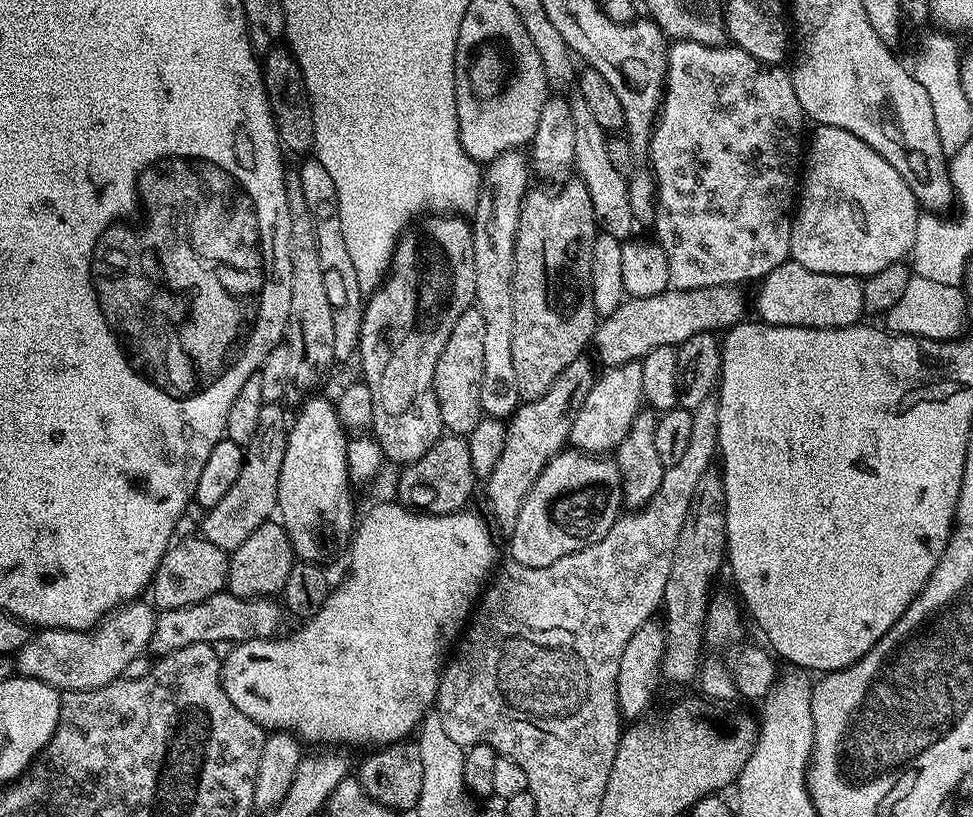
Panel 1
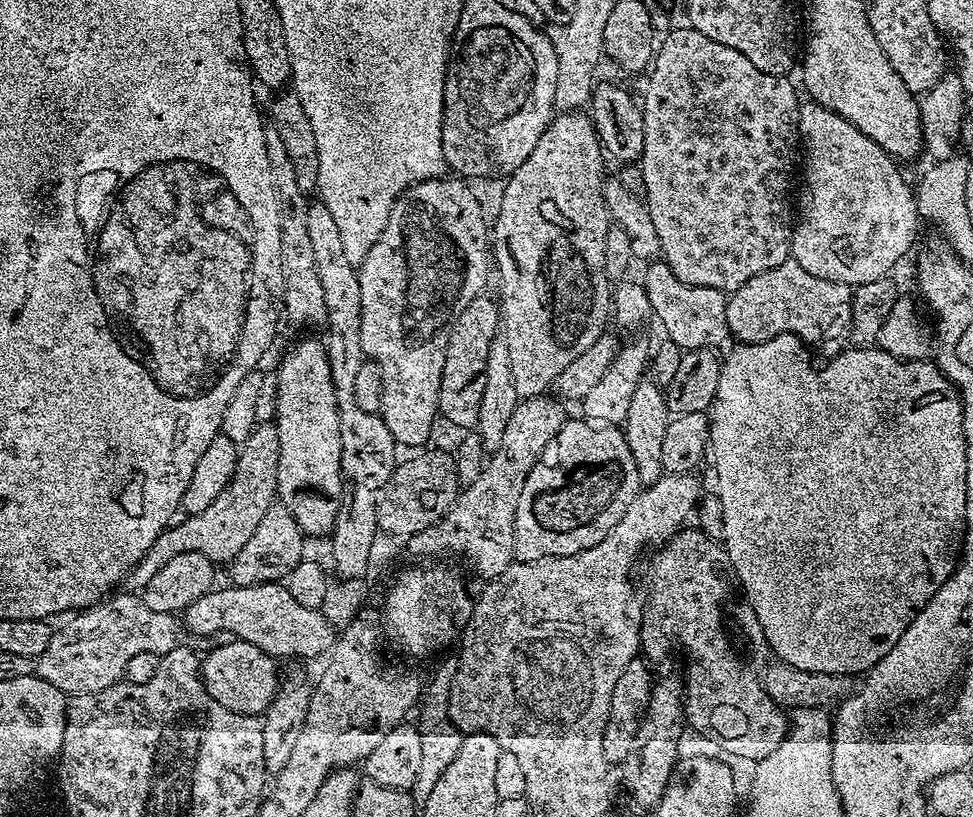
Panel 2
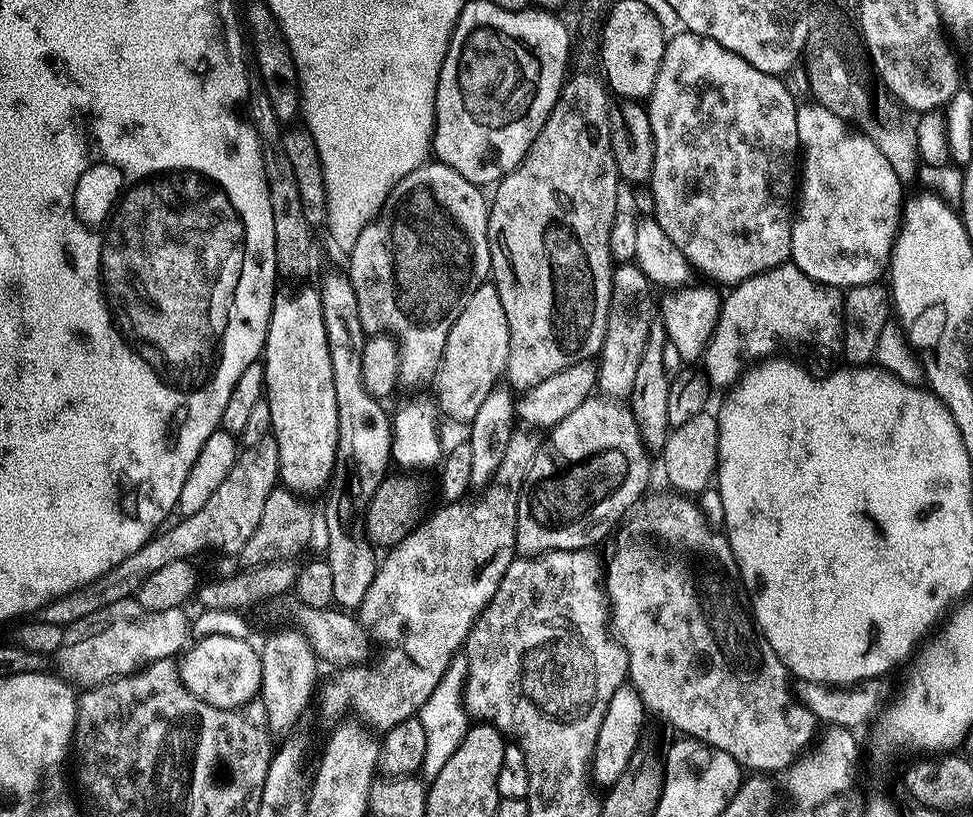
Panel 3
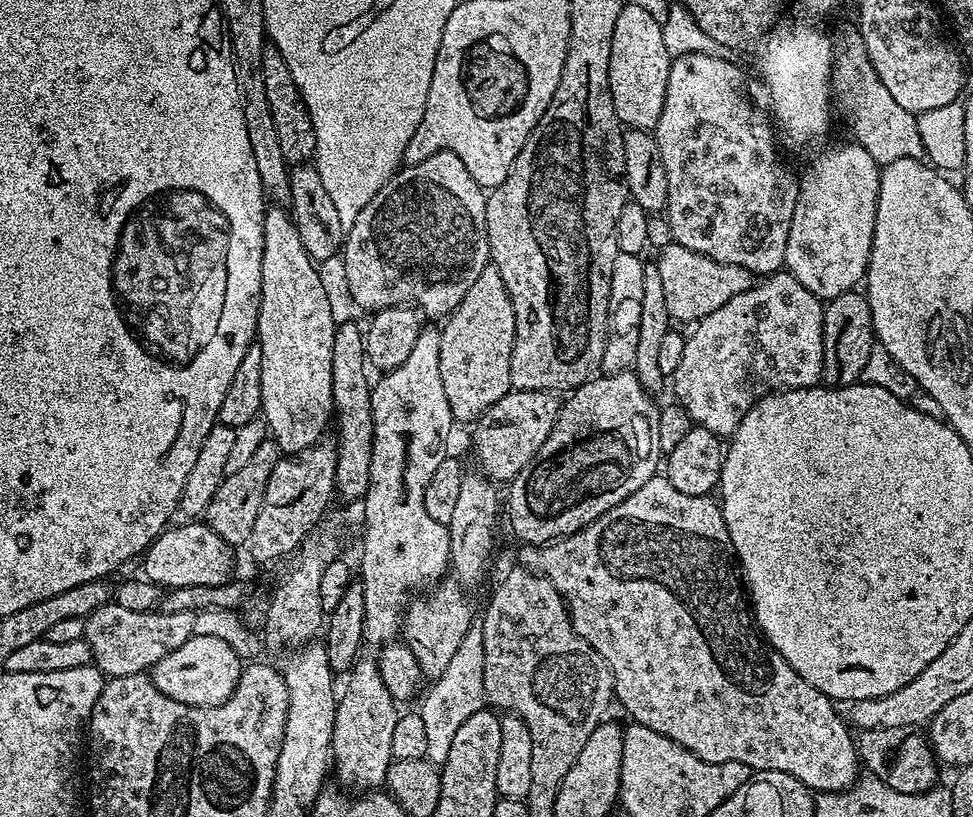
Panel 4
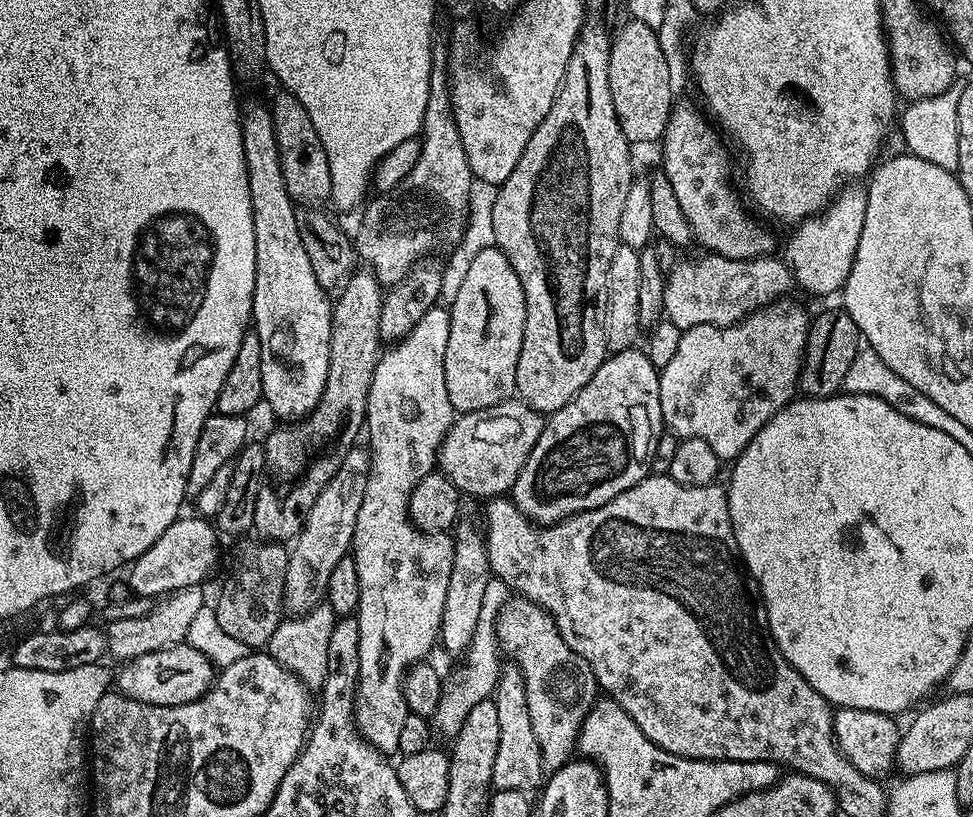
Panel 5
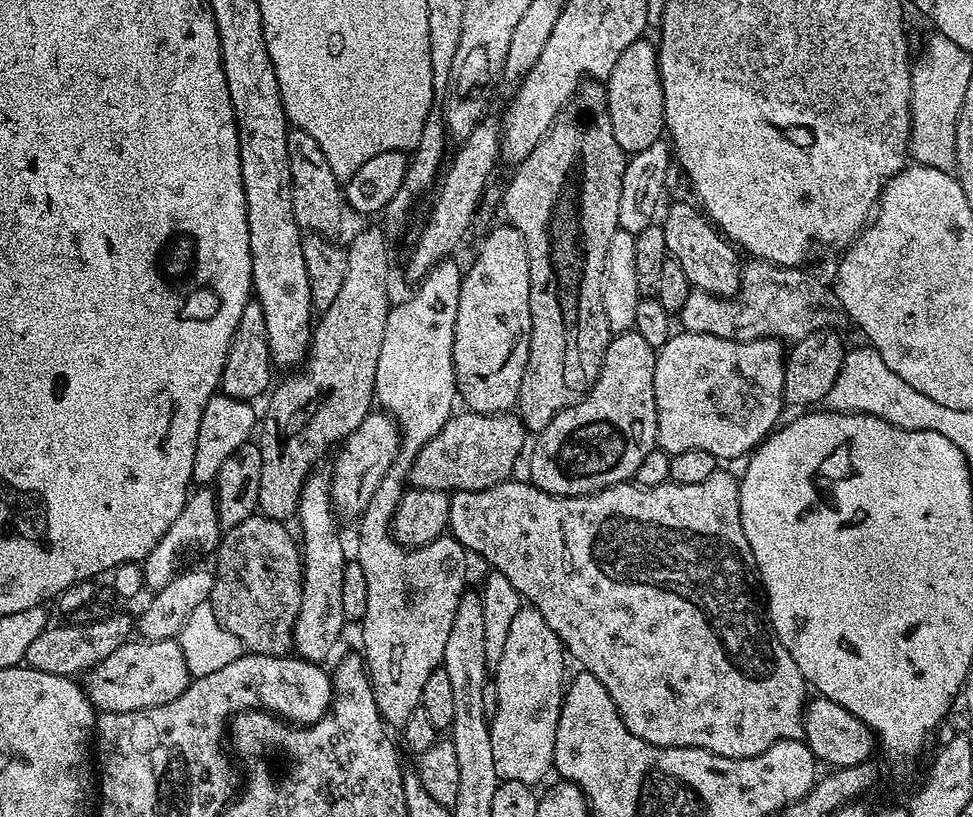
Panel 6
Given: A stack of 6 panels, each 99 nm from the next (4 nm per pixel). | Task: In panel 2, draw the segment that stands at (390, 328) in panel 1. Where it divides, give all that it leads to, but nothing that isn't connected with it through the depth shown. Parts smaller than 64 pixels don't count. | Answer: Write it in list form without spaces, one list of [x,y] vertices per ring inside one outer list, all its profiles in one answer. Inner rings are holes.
[[[452,178],[456,180],[448,179],[424,180],[421,184],[413,184],[411,188],[408,188],[396,201],[395,206],[392,207],[392,213],[382,230],[382,234],[378,234],[378,242],[374,242],[374,246],[370,246],[366,258],[358,265],[360,289],[362,290],[362,350],[371,363],[380,367],[380,373],[382,374],[382,402],[378,414],[386,422],[386,430],[390,430],[390,434],[395,438],[397,445],[404,447],[405,444],[406,447],[412,448],[410,450],[423,449],[429,443],[431,427],[440,411],[442,366],[446,362],[446,346],[450,342],[450,330],[454,326],[458,314],[462,314],[462,310],[466,310],[466,306],[470,306],[470,302],[474,302],[474,298],[485,291],[484,283],[488,280],[489,221],[488,224],[484,221],[484,212],[480,209],[480,200],[463,184],[465,181],[460,178]]]

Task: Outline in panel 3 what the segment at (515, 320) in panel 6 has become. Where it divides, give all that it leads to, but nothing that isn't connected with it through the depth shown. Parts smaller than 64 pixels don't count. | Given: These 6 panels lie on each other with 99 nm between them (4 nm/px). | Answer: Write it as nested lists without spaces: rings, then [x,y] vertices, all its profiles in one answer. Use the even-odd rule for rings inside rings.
[[[485,282],[470,294],[458,322],[450,326],[444,353],[441,354],[436,372],[435,403],[445,417],[469,423],[482,407],[482,402],[492,389],[501,383],[508,365],[510,330],[506,326],[506,310],[502,310],[502,298],[498,298],[496,285]]]

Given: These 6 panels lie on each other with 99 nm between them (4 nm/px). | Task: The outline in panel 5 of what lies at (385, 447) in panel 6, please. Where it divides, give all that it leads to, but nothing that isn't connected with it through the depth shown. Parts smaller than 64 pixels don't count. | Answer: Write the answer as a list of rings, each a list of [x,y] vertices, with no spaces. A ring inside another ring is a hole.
[[[354,446],[342,458],[342,466],[326,482],[322,494],[318,494],[318,502],[310,506],[310,514],[304,520],[304,528],[291,545],[286,566],[286,586],[284,587],[284,610],[288,614],[309,612],[315,604],[325,599],[330,582],[330,570],[342,562],[342,558],[349,555],[354,538],[354,526],[358,522],[358,506],[362,506],[362,494],[366,494],[366,482],[368,481],[368,469],[370,467],[370,452],[367,447]]]

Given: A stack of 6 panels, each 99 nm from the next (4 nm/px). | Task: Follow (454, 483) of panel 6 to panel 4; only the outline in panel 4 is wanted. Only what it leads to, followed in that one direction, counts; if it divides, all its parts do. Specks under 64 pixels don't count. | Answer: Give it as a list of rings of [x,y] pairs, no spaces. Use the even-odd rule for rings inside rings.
[[[510,390],[502,398],[498,398],[498,402],[494,402],[494,406],[488,408],[474,428],[474,455],[476,454],[480,459],[479,467],[484,475],[493,482],[512,481],[528,465],[530,458],[534,458],[534,454],[538,454],[542,442],[546,442],[546,438],[556,424],[557,416],[560,415],[561,407],[561,401],[551,392]]]

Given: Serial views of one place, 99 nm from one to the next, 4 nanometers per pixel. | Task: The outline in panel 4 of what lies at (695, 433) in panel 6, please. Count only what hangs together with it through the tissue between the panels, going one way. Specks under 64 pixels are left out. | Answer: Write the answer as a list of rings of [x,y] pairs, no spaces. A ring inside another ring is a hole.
[[[787,270],[773,272],[767,278],[753,283],[752,287],[742,294],[734,294],[730,298],[730,302],[726,302],[726,306],[718,306],[718,310],[714,310],[714,314],[702,317],[693,328],[696,329],[692,333],[690,331],[687,333],[684,349],[682,350],[682,362],[678,362],[678,370],[671,384],[673,383],[672,388],[676,391],[677,397],[675,396],[675,399],[681,408],[687,410],[688,417],[692,419],[693,425],[710,430],[715,436],[721,438],[731,437],[732,433],[740,425],[740,419],[748,413],[761,395],[769,390],[814,388],[821,383],[826,359],[824,355],[824,304],[820,297],[810,290],[806,290],[806,286],[802,286],[802,282],[798,282],[798,278],[794,278],[792,273]]]

